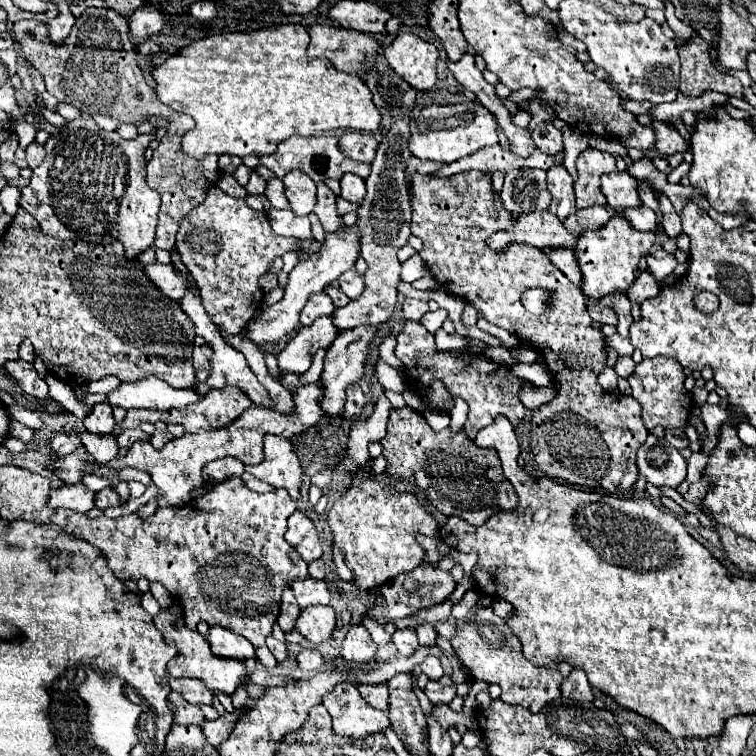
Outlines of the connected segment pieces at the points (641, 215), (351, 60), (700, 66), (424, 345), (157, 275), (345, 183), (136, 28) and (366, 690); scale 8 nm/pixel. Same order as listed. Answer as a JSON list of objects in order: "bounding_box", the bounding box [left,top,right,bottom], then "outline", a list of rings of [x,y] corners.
[{"bounding_box":[617,207,657,231],"outline":[[[649,207],[623,209],[623,211],[617,211],[617,215],[629,219],[629,223],[631,223],[637,231],[655,231],[655,227],[657,227],[657,215],[655,215],[655,211],[651,211]]]},{"bounding_box":[307,25,379,77],"outline":[[[311,25],[311,43],[307,49],[309,57],[325,57],[339,71],[347,71],[363,77],[365,59],[371,63],[377,57],[379,43],[359,31],[343,29],[337,25]]]},{"bounding_box":[679,37,743,99],"outline":[[[701,37],[689,39],[687,45],[679,47],[681,57],[681,93],[687,97],[697,97],[703,91],[719,91],[729,97],[743,99],[743,85],[739,79],[721,73],[713,67],[709,45]]]},{"bounding_box":[395,321,527,441],"outline":[[[405,321],[405,325],[401,327],[401,331],[397,335],[395,355],[403,363],[405,379],[409,383],[409,389],[415,395],[427,397],[429,383],[441,381],[445,385],[447,393],[451,395],[451,399],[461,397],[469,405],[469,417],[465,421],[463,431],[465,431],[465,435],[469,435],[471,441],[483,427],[491,425],[495,421],[495,417],[499,417],[499,415],[505,415],[515,429],[521,427],[527,409],[521,403],[519,391],[523,389],[523,385],[527,381],[519,379],[511,371],[509,365],[495,363],[485,355],[475,355],[469,351],[465,351],[461,355],[451,355],[451,351],[439,351],[435,347],[433,333],[425,331],[425,327],[417,321]]]},{"bounding_box":[145,263,189,301],"outline":[[[151,263],[145,267],[147,277],[171,299],[179,301],[183,299],[185,291],[189,289],[187,281],[173,269],[173,265],[161,265],[161,263]]]},{"bounding_box":[341,173,365,203],"outline":[[[345,173],[341,177],[341,197],[351,203],[361,203],[365,197],[365,181],[353,173]]]},{"bounding_box":[129,7,167,39],"outline":[[[145,7],[135,11],[135,15],[129,15],[129,27],[133,37],[149,39],[151,35],[159,33],[165,25],[167,25],[167,17],[155,7]]]},{"bounding_box":[357,683,389,711],"outline":[[[381,683],[381,685],[359,685],[357,687],[361,697],[373,705],[375,709],[381,709],[381,711],[387,711],[387,699],[389,699],[389,689],[387,689],[387,683]]]}]

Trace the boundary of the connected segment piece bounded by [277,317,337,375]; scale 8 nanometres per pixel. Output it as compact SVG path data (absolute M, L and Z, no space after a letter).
M321 317L313 325L299 329L299 333L293 335L287 347L277 355L279 371L303 375L309 369L315 351L321 347L327 349L335 337L337 337L337 329L333 327L331 317Z

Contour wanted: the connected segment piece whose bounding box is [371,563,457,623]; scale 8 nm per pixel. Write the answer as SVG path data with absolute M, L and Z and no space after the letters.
M421 563L417 569L403 573L381 587L383 605L377 603L371 617L375 617L379 623L387 623L389 619L397 619L397 617L403 619L403 617L415 615L419 609L427 609L427 607L433 607L433 605L447 601L451 597L451 593L455 591L455 585L457 583L449 571L435 567L435 563Z

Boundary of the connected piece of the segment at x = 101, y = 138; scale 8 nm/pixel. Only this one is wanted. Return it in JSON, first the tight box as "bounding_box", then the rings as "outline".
{"bounding_box":[19,119,161,259],"outline":[[[75,119],[49,135],[45,161],[33,169],[29,183],[19,187],[19,205],[39,221],[45,235],[79,237],[99,245],[119,239],[131,259],[153,245],[161,203],[157,191],[145,183],[145,149],[151,139],[151,135],[121,139],[103,131],[93,119]]]}

